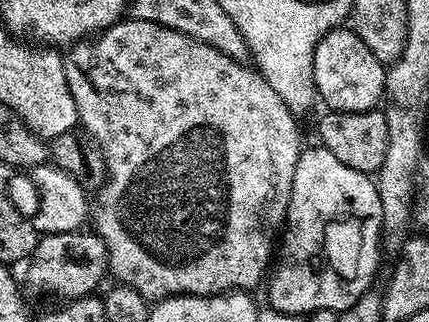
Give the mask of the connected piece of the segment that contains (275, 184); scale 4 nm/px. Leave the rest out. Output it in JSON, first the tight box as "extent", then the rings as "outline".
{"extent":[63,19,304,299],"outline":[[[123,19],[110,28],[101,30],[96,40],[98,42],[95,45],[93,40],[83,39],[69,46],[64,53],[63,67],[72,99],[76,99],[81,128],[98,145],[106,160],[106,179],[97,190],[98,202],[95,205],[93,202],[92,205],[92,229],[104,243],[106,264],[112,277],[114,273],[113,280],[140,291],[140,295],[148,299],[181,297],[184,293],[206,297],[212,293],[250,291],[253,290],[253,285],[258,285],[261,281],[263,284],[272,265],[276,238],[286,219],[292,195],[292,175],[296,175],[298,156],[304,148],[302,137],[298,134],[299,118],[284,103],[284,99],[276,95],[274,88],[262,78],[257,68],[230,58],[216,47],[178,30],[156,22]]]}

